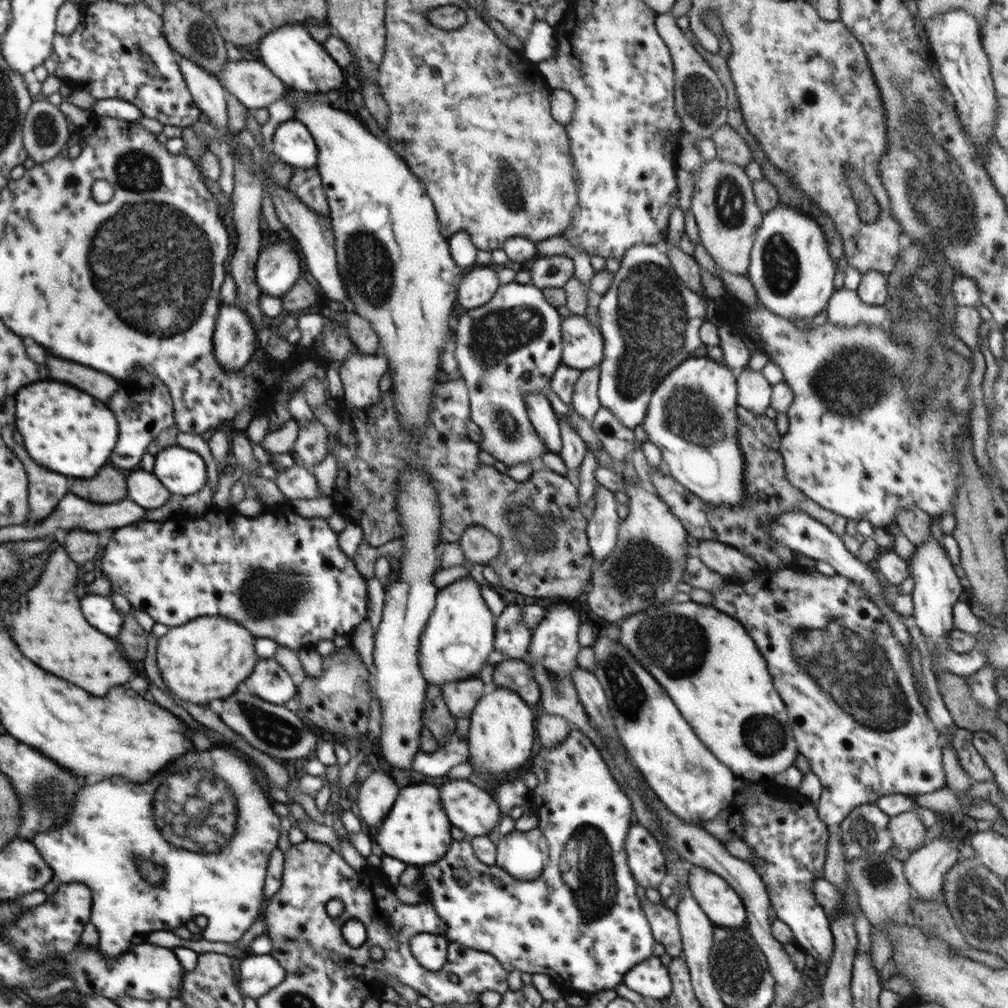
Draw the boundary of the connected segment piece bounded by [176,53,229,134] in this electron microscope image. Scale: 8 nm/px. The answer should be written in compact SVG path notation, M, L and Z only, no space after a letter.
M177 54L177 63L180 72L184 75L187 87L191 92L195 105L209 116L210 122L224 134L229 133L227 122L226 90L217 76L207 73L203 68L188 60L185 56Z

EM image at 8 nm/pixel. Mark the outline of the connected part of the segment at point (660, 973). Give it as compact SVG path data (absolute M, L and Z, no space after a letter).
M658 957L636 964L624 975L623 983L643 997L659 1001L670 996L673 989L669 968Z

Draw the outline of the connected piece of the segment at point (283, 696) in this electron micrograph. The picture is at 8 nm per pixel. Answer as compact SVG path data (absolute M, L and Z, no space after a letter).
M260 658L254 672L242 683L242 687L248 688L254 696L267 703L276 705L286 704L297 694L297 686L292 678L274 658Z

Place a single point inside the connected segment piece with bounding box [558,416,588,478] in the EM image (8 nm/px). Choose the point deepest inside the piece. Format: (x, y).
(573, 450)

